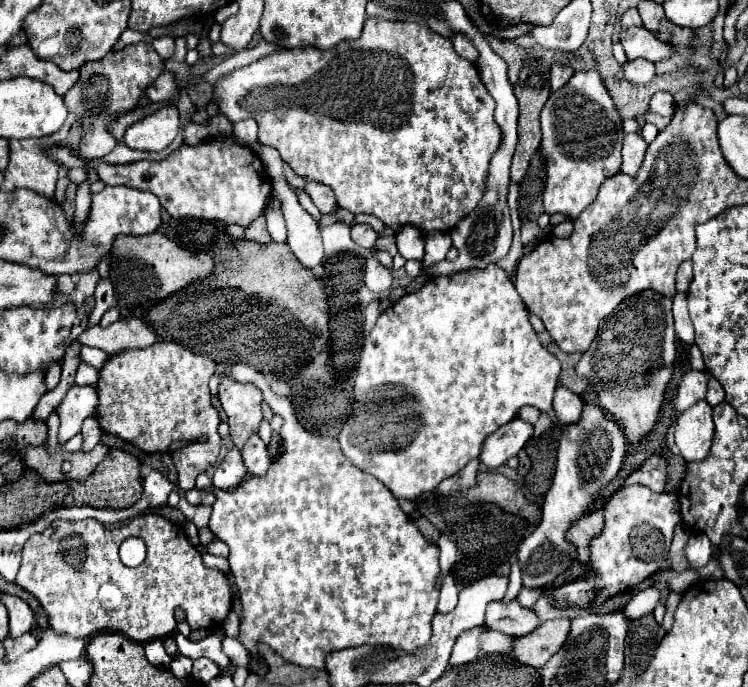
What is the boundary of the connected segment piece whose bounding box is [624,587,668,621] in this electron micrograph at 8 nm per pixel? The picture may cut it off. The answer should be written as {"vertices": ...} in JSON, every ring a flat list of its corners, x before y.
{"vertices":[[648,587,648,589,642,589,638,591,630,603,624,607,624,615,628,621,634,621,634,619,640,619,642,615,654,611,656,603,660,601,660,597,666,597,668,591,660,591,656,587]]}

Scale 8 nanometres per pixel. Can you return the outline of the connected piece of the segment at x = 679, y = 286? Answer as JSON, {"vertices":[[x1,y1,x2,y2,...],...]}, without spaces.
{"vertices":[[688,259,688,261,684,261,678,267,678,273,676,273,676,291,678,293,686,293,690,281,692,281,692,261]]}

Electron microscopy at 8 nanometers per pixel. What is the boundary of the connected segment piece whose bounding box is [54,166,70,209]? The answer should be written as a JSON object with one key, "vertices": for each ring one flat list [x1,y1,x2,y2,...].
{"vertices":[[60,166,59,168,54,198,56,199,56,203,58,203,58,207,60,207,60,209,63,209,63,204,65,201,65,190,67,189,67,186,70,182,68,179,68,171,69,169,64,166]]}

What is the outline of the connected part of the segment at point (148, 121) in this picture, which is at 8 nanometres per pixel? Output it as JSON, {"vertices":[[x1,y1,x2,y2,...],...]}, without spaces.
{"vertices":[[164,107,130,125,124,133,124,143,138,151,160,151,172,143,178,131,180,131,178,109]]}

